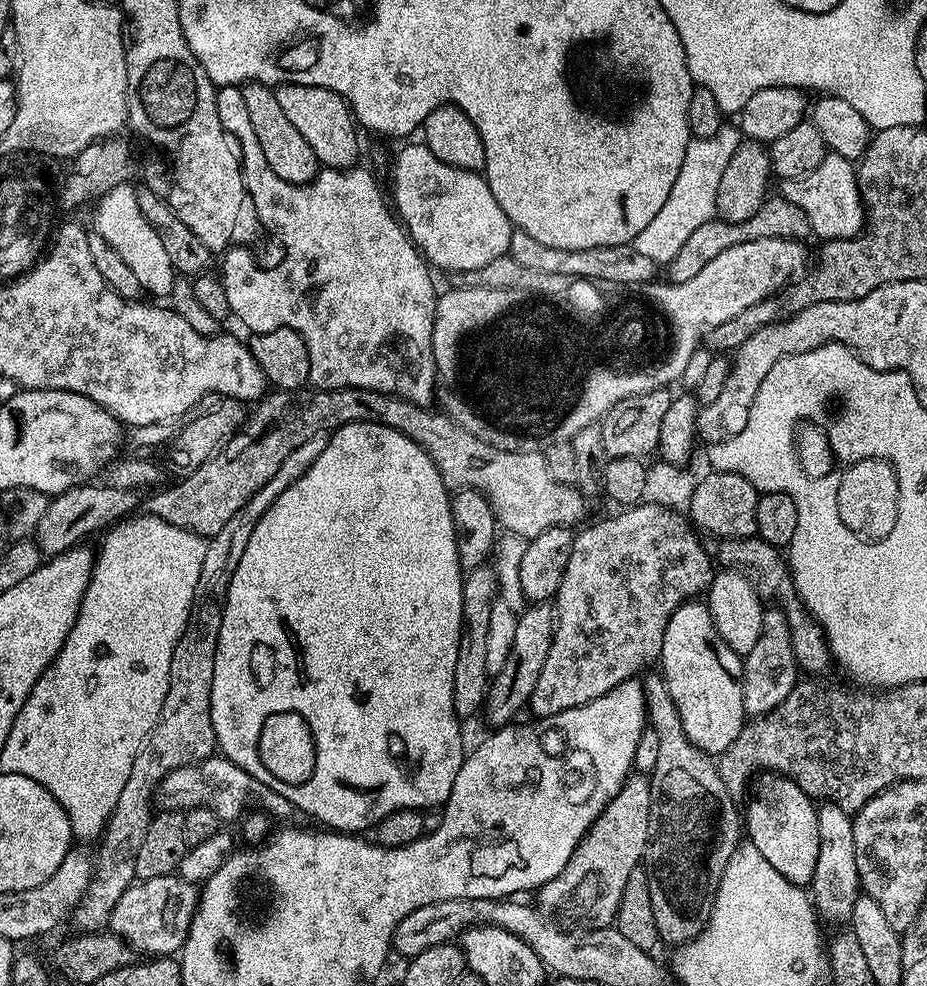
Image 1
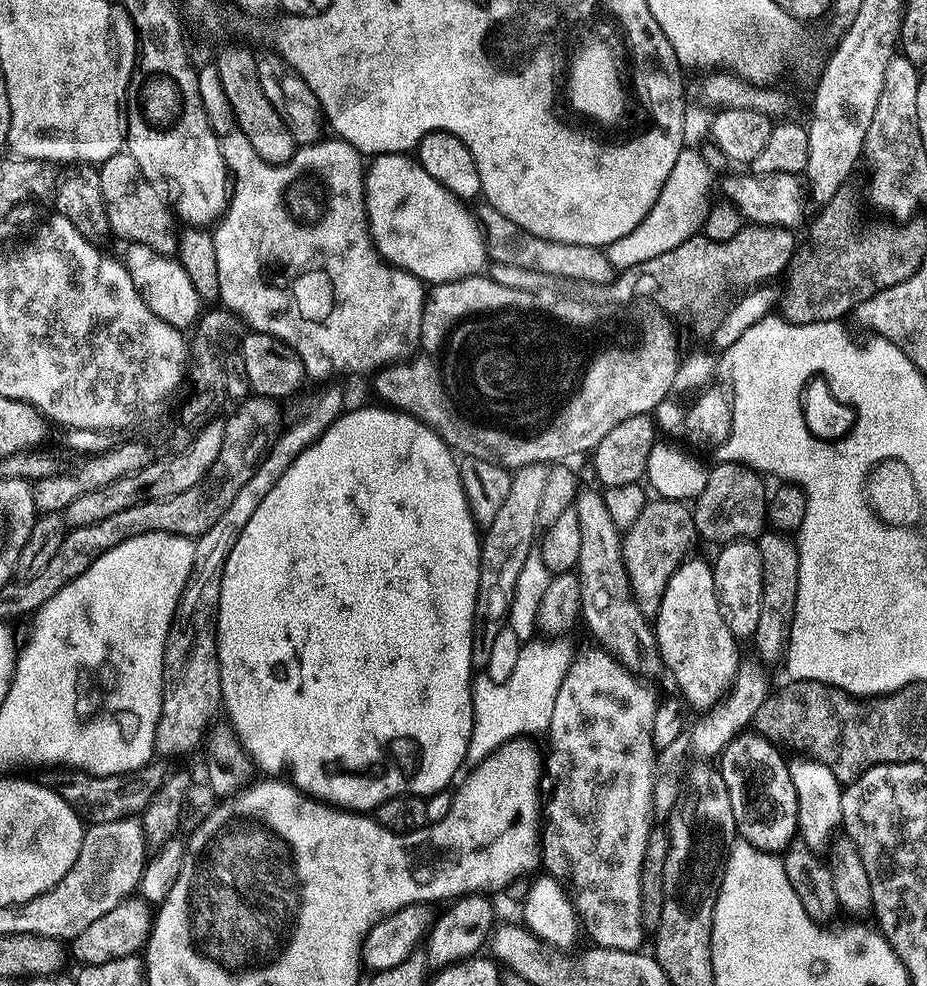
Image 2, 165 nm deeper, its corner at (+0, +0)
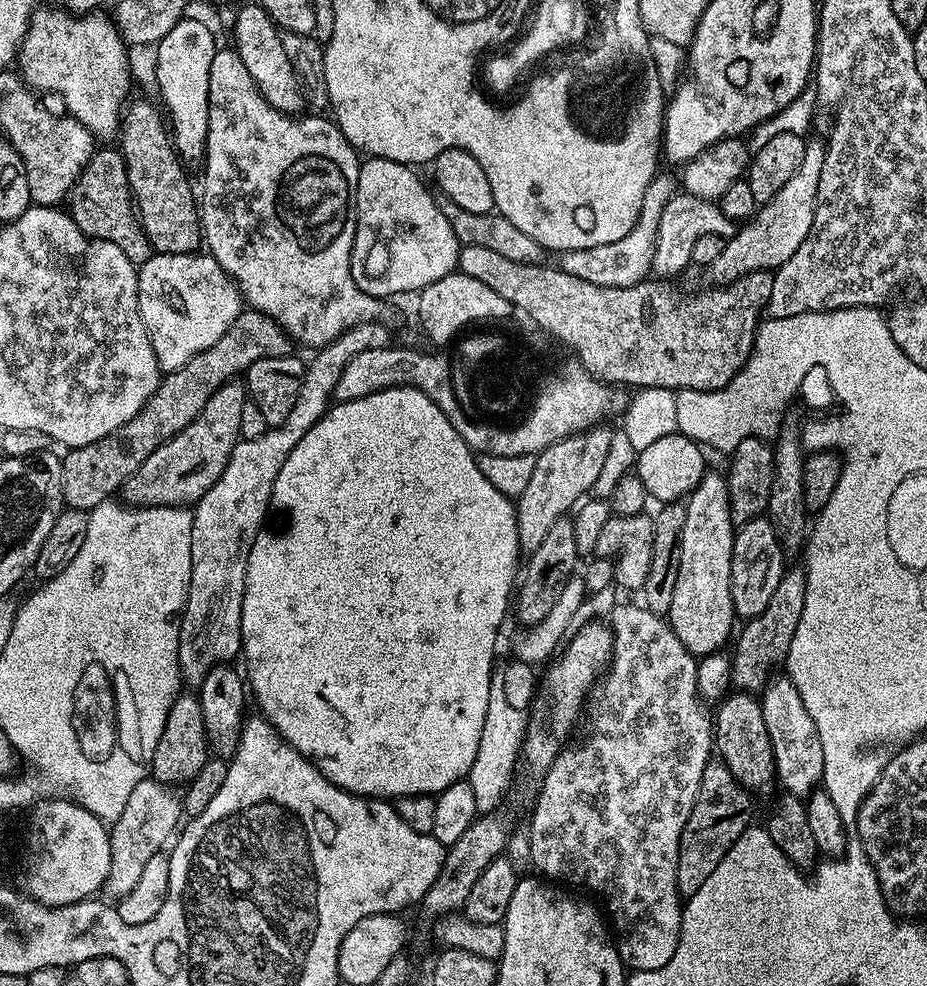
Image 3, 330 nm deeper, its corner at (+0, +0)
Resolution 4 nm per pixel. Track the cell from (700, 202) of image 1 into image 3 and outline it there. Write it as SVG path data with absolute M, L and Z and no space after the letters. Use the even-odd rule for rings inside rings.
M663 174L653 176L642 198L640 220L630 230L630 234L626 234L626 238L618 238L618 242L606 242L606 246L590 246L582 250L559 253L560 271L574 278L582 278L582 282L590 282L594 286L606 286L607 288L629 288L641 283L649 275L652 267L658 222L662 218L662 210L666 210L666 202L674 195L677 188L677 177L675 180L674 177L663 176Z

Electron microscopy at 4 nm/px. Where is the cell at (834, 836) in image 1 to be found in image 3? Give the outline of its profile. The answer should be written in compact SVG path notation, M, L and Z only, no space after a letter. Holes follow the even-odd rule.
M787 675L769 679L762 695L762 718L766 722L766 734L770 734L770 746L776 763L775 779L790 796L807 797L824 779L824 748L816 733L816 723L810 718L808 708L802 702L799 690Z

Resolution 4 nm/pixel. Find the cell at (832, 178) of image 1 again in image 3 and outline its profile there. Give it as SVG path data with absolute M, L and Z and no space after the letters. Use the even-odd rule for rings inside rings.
M674 194L666 202L666 210L662 210L662 218L658 222L658 234L654 246L654 258L651 271L660 278L672 276L684 268L692 259L694 242L703 236L735 236L737 225L723 213L719 203L703 200L700 196Z

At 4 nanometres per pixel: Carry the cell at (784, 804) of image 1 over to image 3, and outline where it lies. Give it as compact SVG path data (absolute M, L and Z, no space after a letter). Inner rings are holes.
M739 690L725 695L719 701L720 709L714 712L714 748L719 759L730 770L730 774L741 788L751 790L753 793L760 792L768 783L773 783L776 774L776 763L770 746L770 734L766 734L766 722L762 718L762 706L755 695Z

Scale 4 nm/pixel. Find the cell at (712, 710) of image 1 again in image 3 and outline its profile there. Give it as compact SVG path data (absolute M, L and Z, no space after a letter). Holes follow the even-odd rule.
M708 470L684 504L676 581L666 619L682 646L697 658L721 651L728 635L729 638L733 635L734 613L729 576L734 525L732 515L728 513L727 489L727 479L721 473L719 476L713 470Z

